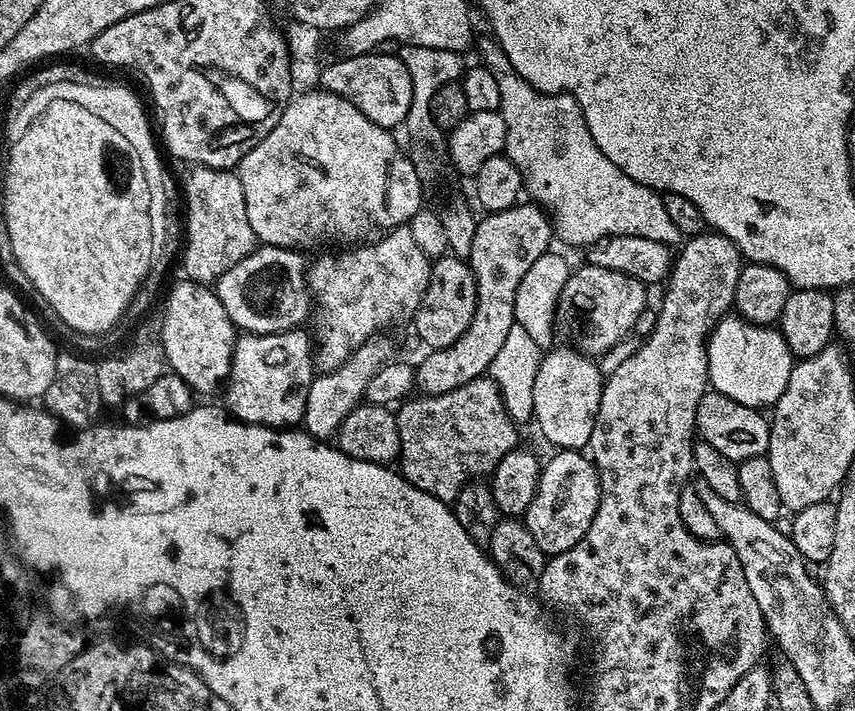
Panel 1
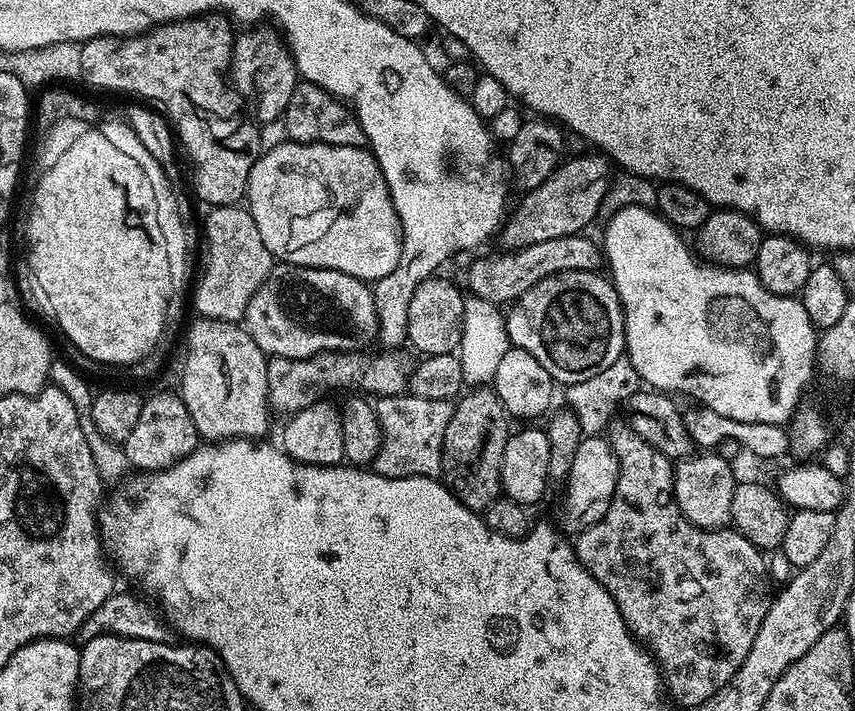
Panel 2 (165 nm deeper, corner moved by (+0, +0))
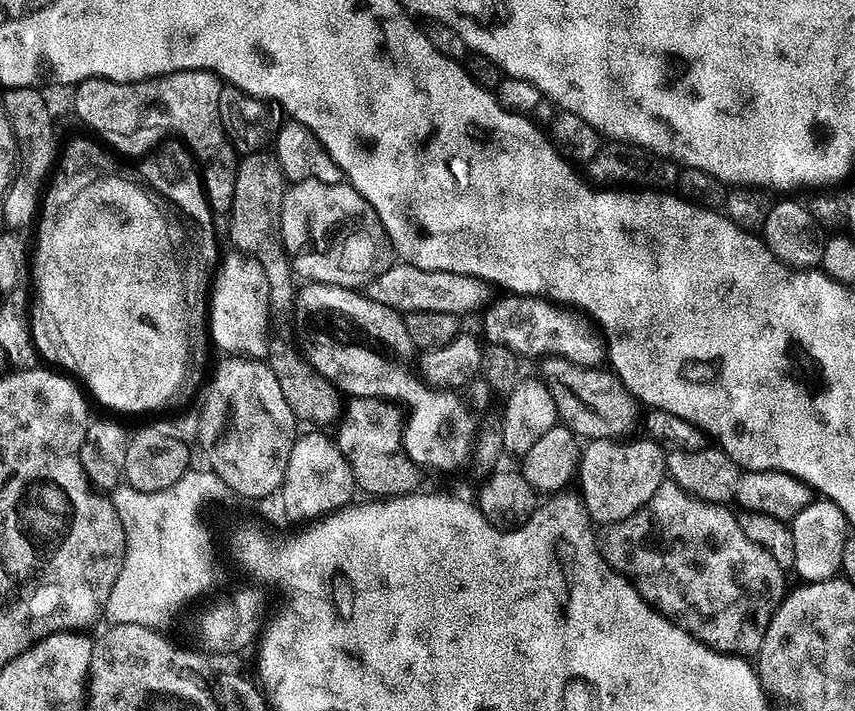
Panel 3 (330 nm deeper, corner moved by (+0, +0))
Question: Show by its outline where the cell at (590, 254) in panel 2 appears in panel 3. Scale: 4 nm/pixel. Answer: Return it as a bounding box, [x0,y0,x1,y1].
[366,263,494,318]

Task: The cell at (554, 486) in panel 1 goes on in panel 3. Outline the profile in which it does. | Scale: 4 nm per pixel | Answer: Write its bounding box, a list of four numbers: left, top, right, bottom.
[578,438,666,525]

